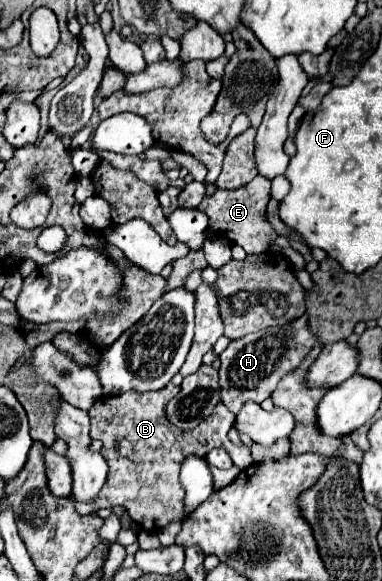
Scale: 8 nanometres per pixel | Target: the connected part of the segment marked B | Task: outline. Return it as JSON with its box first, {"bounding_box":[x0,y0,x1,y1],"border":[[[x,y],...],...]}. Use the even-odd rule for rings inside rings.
{"bounding_box":[89,383,253,531],"border":[[[169,383],[169,387],[163,387],[161,391],[103,395],[89,409],[91,435],[93,439],[101,439],[101,455],[109,463],[107,483],[101,489],[97,507],[123,505],[131,519],[145,531],[159,531],[173,521],[183,521],[185,489],[179,485],[179,465],[187,455],[207,455],[211,449],[223,447],[237,467],[247,469],[253,465],[249,447],[237,447],[227,437],[229,427],[235,423],[235,415],[223,403],[219,403],[213,409],[213,415],[193,431],[181,431],[169,423],[165,407],[177,391],[179,387]]]}

